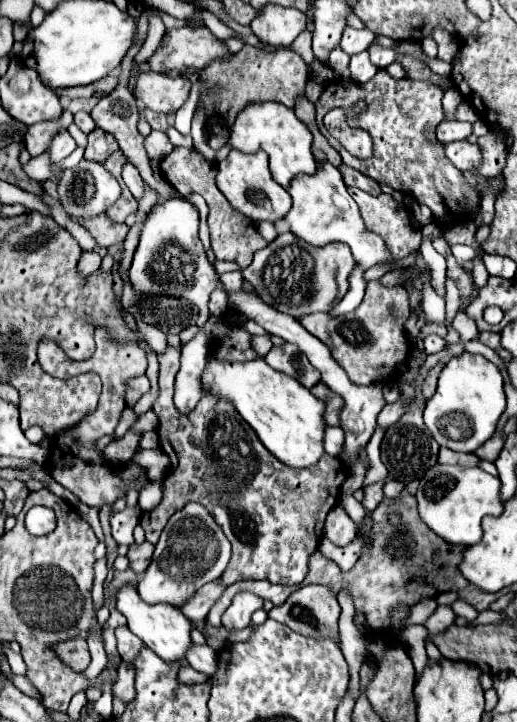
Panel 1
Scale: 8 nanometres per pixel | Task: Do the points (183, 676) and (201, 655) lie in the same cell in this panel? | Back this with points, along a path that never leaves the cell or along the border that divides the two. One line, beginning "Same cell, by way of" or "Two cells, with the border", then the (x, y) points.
Two cells, with the border (185, 661), (187, 661), (187, 663), (192, 668), (194, 668), (194, 670), (201, 672), (201, 675), (206, 675), (209, 679)

